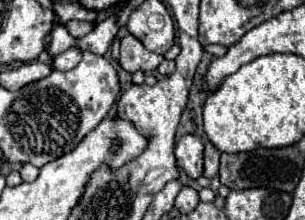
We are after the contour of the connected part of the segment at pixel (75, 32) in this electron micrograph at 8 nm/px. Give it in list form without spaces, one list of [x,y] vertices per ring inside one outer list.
[[[72,19],[72,21],[68,21],[64,27],[68,29],[68,33],[70,33],[72,37],[80,39],[80,37],[84,37],[86,33],[90,33],[90,31],[94,29],[94,23],[86,23],[86,21],[76,21],[76,19]]]

